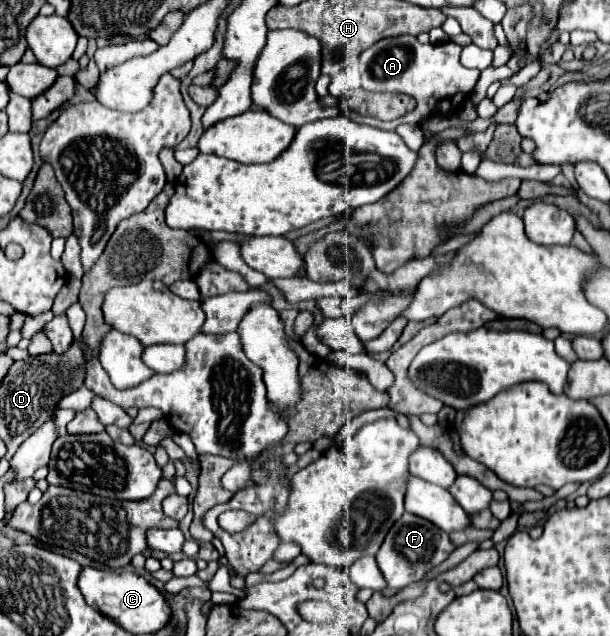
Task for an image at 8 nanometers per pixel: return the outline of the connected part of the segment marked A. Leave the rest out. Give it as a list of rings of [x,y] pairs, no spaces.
[[[414,35],[390,37],[376,41],[360,55],[362,87],[370,91],[398,91],[416,99],[416,109],[398,119],[400,123],[418,123],[432,113],[454,113],[464,97],[474,89],[480,71],[468,69],[460,63],[462,47],[458,43],[420,43]]]

